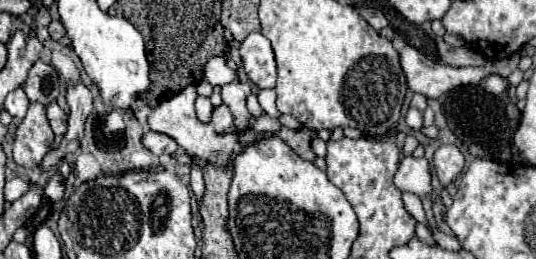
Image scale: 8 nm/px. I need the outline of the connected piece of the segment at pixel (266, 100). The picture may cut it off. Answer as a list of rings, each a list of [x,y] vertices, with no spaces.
[[[260,90],[258,94],[258,100],[260,100],[260,106],[264,108],[264,112],[272,118],[280,118],[280,112],[276,108],[276,92],[274,90]]]

